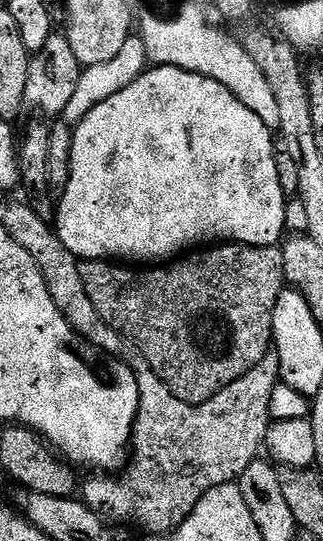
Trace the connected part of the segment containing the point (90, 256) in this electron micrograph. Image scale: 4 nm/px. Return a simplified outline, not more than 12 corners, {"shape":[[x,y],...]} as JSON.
{"shape":[[154,66],[73,129],[83,260],[272,248],[272,131]]}

